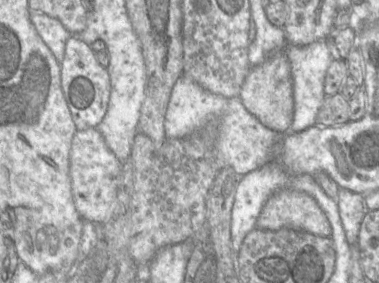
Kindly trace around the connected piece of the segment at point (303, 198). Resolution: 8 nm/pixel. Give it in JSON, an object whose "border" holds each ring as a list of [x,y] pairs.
{"border":[[[283,189],[265,203],[256,227],[276,231],[282,228],[302,230],[321,237],[331,237],[328,218],[314,198],[304,192]]]}

